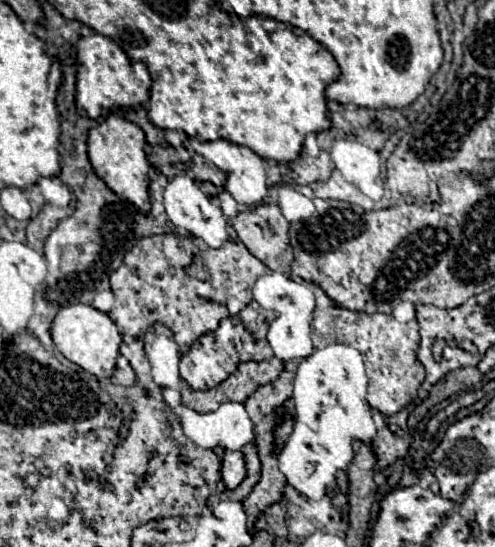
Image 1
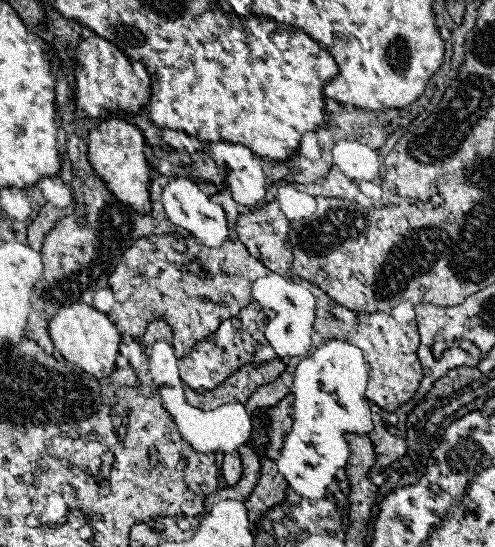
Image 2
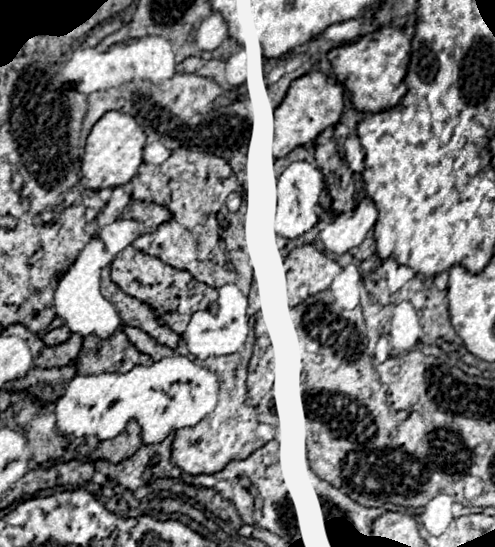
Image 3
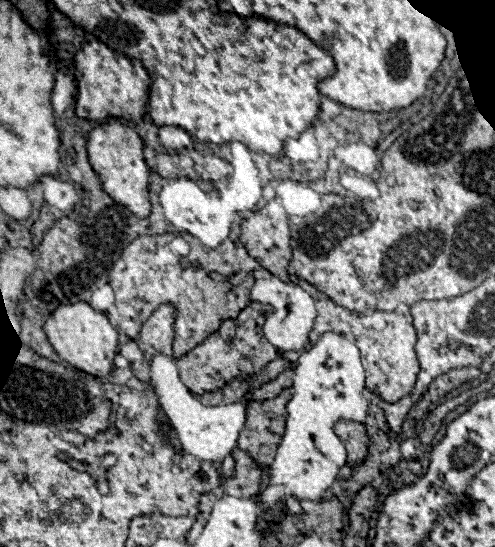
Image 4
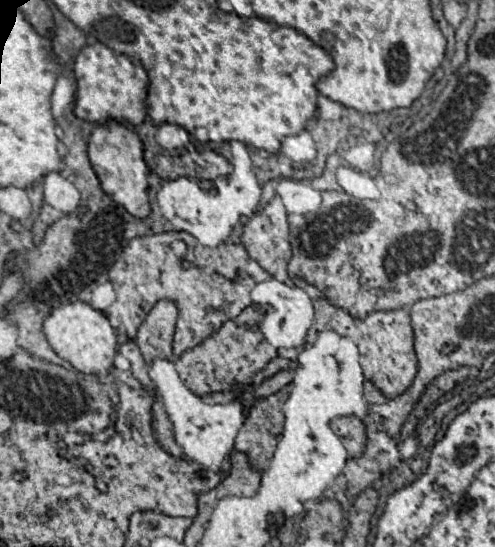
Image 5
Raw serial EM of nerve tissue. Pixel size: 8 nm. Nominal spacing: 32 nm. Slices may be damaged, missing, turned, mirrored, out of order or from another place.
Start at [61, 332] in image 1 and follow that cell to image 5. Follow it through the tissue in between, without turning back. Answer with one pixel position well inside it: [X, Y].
[80, 334]

